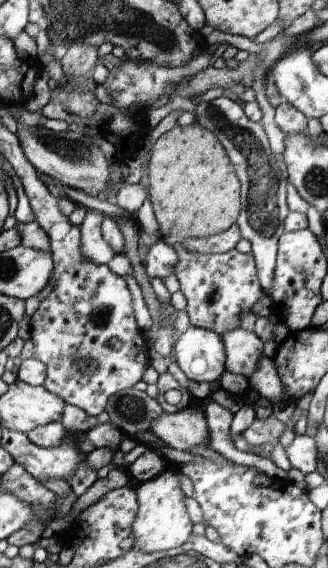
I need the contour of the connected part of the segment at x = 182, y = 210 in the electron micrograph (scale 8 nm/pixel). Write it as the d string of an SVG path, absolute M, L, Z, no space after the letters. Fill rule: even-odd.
M197 122L187 126L177 124L156 140L151 146L149 157L147 187L150 203L159 223L158 235L160 237L182 231L184 237L207 238L226 231L236 224L236 219L242 209L241 181L238 181L226 151L222 149L222 145L218 143L218 139L212 131L204 129Z

